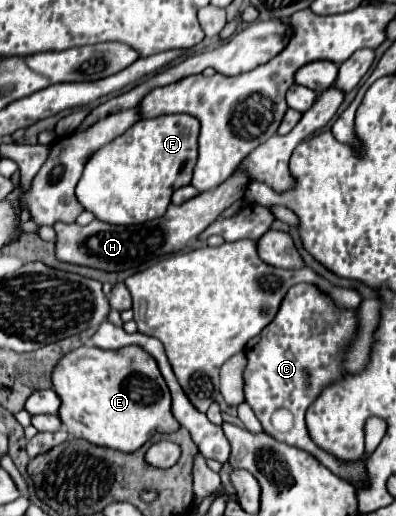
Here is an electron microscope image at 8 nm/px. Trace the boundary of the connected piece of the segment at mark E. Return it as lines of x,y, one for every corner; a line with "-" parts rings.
83,345
69,351
55,365
51,383
61,401
57,417
71,437
133,453
151,435
179,429
179,423
171,415
171,397
159,367
139,345
129,345
119,351

